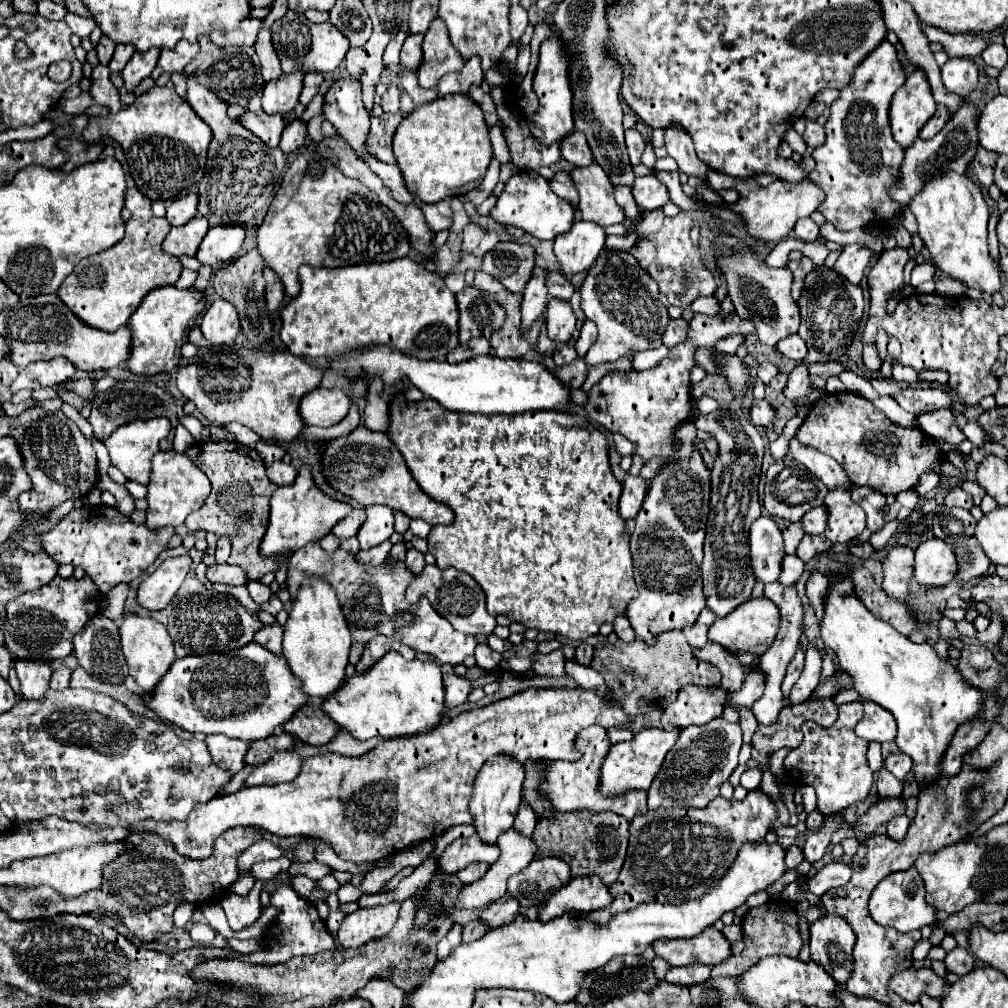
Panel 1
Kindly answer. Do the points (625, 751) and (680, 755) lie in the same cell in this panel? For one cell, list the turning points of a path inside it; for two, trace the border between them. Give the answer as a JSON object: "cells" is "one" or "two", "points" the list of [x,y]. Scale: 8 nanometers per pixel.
{"cells":"two","points":[[647,791],[651,787],[653,780],[657,777],[667,754],[673,749],[673,746],[675,746],[676,741],[679,739],[682,729]]}

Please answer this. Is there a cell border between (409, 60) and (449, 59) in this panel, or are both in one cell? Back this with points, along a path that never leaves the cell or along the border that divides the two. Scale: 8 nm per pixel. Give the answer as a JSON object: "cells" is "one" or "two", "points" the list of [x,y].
{"cells":"two","points":[[416,73],[417,70],[420,68],[420,65],[423,63],[422,43],[424,34]]}

